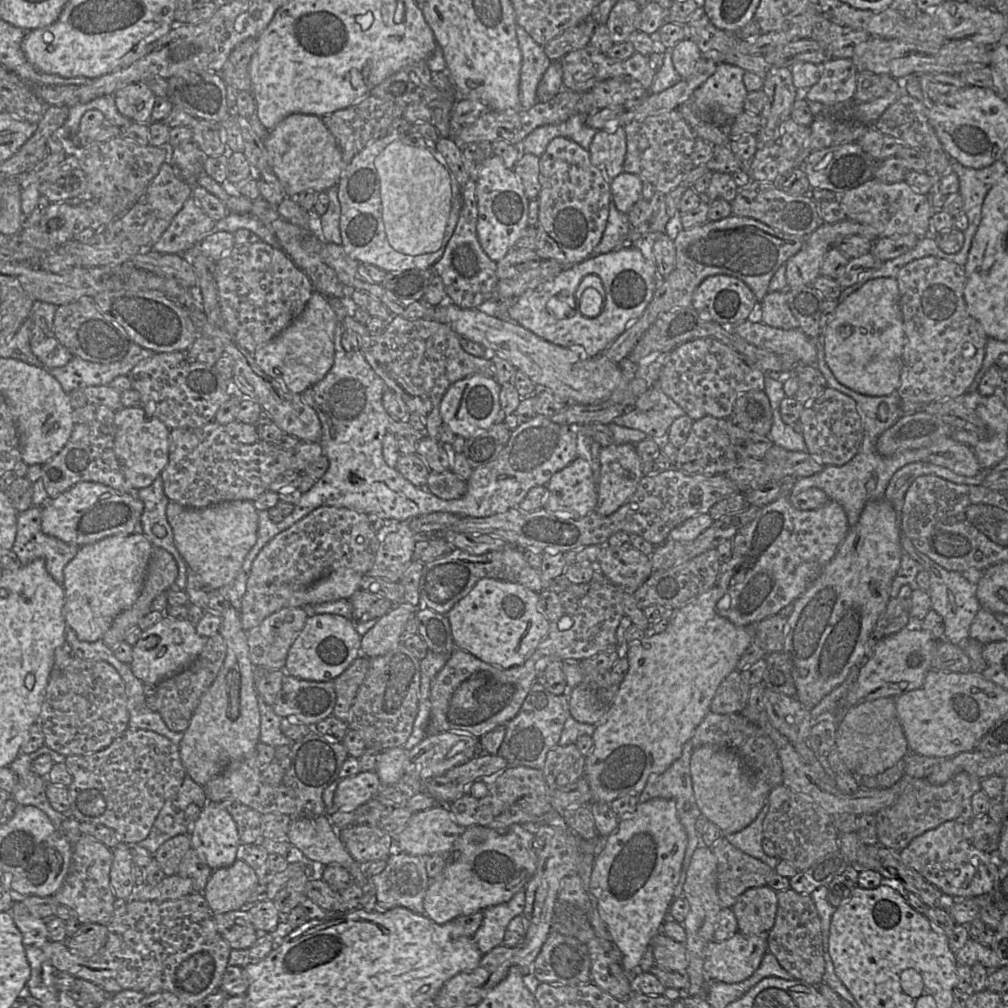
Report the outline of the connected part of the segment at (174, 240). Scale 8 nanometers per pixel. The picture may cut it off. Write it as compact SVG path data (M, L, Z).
M191 196L151 249L159 253L182 255L196 242L216 231L215 224L216 221Z

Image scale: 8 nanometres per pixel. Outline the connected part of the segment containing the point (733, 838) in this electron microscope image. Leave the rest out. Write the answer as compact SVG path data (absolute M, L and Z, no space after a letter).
M768 802L764 805L756 819L745 829L724 838L743 853L760 860L775 871L780 859L767 856L762 849L763 821L769 811Z

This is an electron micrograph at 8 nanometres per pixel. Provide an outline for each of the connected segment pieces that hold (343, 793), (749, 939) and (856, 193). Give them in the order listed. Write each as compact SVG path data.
M360 771L341 779L334 794L333 809L355 810L376 797L381 787L376 771Z
M736 933L723 942L710 942L704 950L705 981L713 980L725 984L736 984L748 979L760 966L768 953L768 933L745 936Z
M876 178L844 192L840 205L847 219L872 226L880 237L915 234L918 238L924 238L934 211L927 195L916 192L906 181L885 183Z

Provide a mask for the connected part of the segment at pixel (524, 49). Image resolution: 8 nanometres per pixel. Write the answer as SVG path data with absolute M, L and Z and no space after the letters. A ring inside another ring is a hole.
M516 26L517 40L522 55L520 71L519 99L520 109L528 111L537 103L536 90L544 73L552 61L543 47L520 26Z

